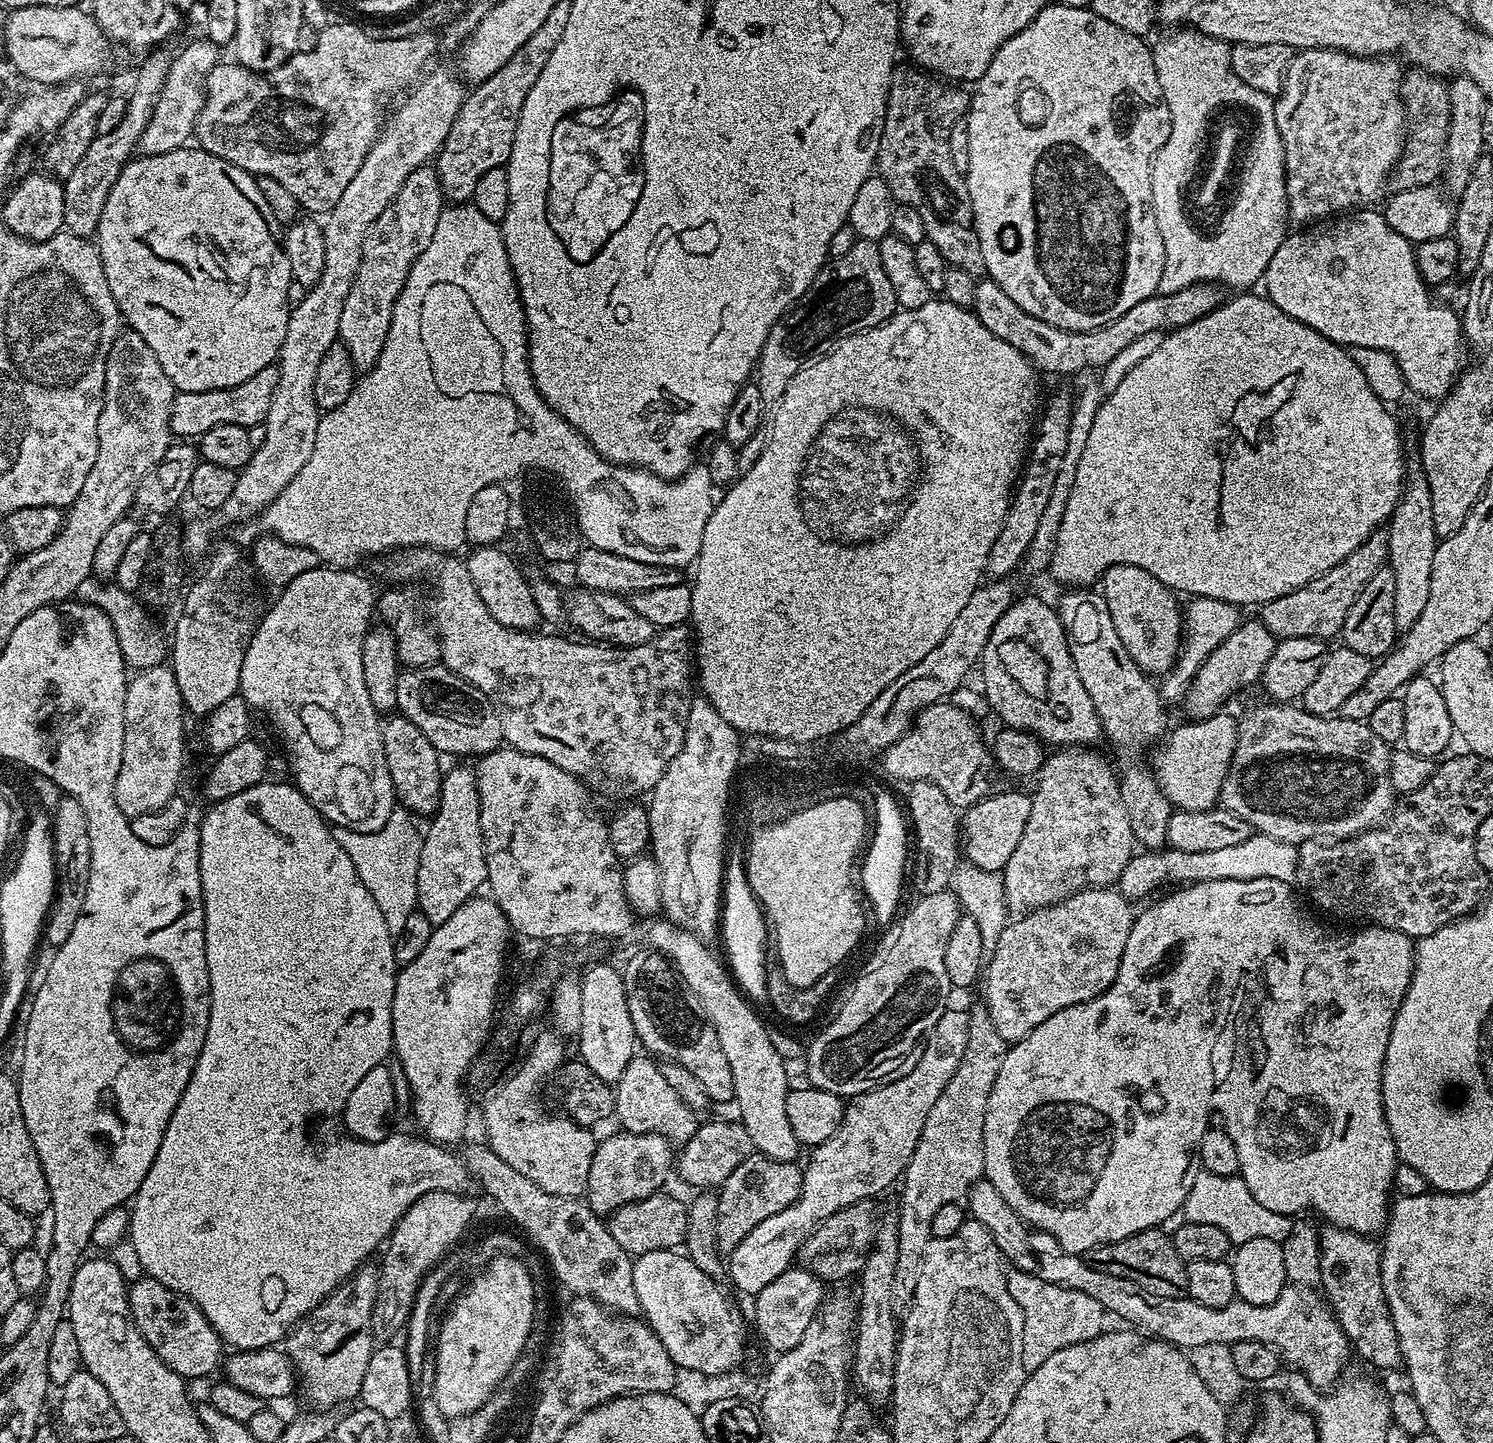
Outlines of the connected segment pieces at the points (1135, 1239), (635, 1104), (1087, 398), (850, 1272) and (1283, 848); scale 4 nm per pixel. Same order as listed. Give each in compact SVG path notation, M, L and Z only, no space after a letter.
M1159 1227L1147 1228L1138 1234L1130 1234L1130 1238L1122 1238L1118 1242L1099 1244L1089 1252L1083 1253L1083 1260L1094 1270L1102 1270L1102 1274L1114 1274L1118 1278L1130 1278L1142 1290L1150 1294L1158 1294L1162 1298L1182 1298L1188 1296L1186 1270L1188 1265L1174 1250L1171 1235Z
M637 1054L632 1057L630 1066L622 1070L622 1078L614 1085L616 1093L615 1119L620 1119L619 1127L626 1132L653 1132L665 1136L670 1142L683 1142L697 1130L698 1116L692 1111L677 1092L666 1083L660 1064L650 1057Z
M1084 374L1079 377L1079 380L1080 397L1077 395L1072 405L1070 430L1066 434L1066 454L1062 454L1062 466L1058 466L1058 478L1054 478L1054 490L1050 493L1050 503L1046 505L1046 511L1042 514L1042 519L1038 521L1034 539L1031 540L1028 553L1024 556L1023 571L1028 571L1032 576L1038 575L1039 572L1049 571L1052 551L1058 538L1058 526L1062 526L1062 514L1066 514L1066 502L1070 502L1070 490L1074 490L1074 474L1078 470L1078 462L1085 450L1090 426L1094 422L1094 414L1100 409L1102 393L1099 379L1095 375Z
M859 1200L857 1204L830 1214L830 1218L826 1218L826 1222L819 1224L810 1238L802 1242L800 1249L796 1251L795 1263L825 1282L844 1280L847 1276L855 1277L866 1266L866 1258L874 1242L878 1223L874 1205L872 1200Z
M1254 834L1246 838L1246 842L1238 842L1238 846L1226 846L1222 850L1206 850L1205 852L1191 852L1165 847L1163 850L1140 850L1126 862L1126 870L1122 870L1118 881L1118 891L1129 902L1137 902L1143 896L1160 888L1163 884L1187 886L1206 882L1207 880L1225 880L1238 878L1274 878L1278 882L1292 884L1298 870L1297 845L1282 842L1278 838L1270 838Z

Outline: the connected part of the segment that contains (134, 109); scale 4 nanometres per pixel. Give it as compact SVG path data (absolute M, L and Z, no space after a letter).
M156 56L141 66L136 74L136 81L132 84L132 93L127 93L126 114L122 114L122 122L110 130L110 134L102 134L90 142L82 162L74 166L74 171L63 177L64 201L64 228L76 236L92 238L96 235L96 227L102 218L102 206L106 206L106 198L123 170L124 165L133 159L142 136L146 130L146 122L150 122L150 114L154 114L154 106L158 102L158 94L162 94L162 86L172 65L172 56Z

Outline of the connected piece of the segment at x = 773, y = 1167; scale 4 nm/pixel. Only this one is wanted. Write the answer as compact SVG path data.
M753 1154L747 1156L742 1162L742 1166L738 1166L738 1170L734 1170L734 1174L730 1174L730 1178L726 1178L726 1182L720 1185L718 1195L718 1242L722 1246L731 1246L742 1242L742 1238L746 1238L746 1234L750 1234L750 1230L754 1230L754 1226L758 1226L758 1222L770 1218L770 1214L778 1214L778 1210L786 1210L786 1206L790 1206L793 1200L800 1197L800 1187L804 1181L804 1173L799 1163L790 1160L771 1160L768 1156Z

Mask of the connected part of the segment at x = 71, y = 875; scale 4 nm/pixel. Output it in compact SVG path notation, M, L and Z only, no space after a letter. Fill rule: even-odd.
M74 798L61 799L51 817L51 824L56 861L56 889L52 907L48 909L44 921L42 936L52 946L59 946L66 942L66 938L70 938L74 931L74 922L78 922L78 914L82 914L82 905L86 902L86 886L90 882L90 830L86 830L86 814Z

